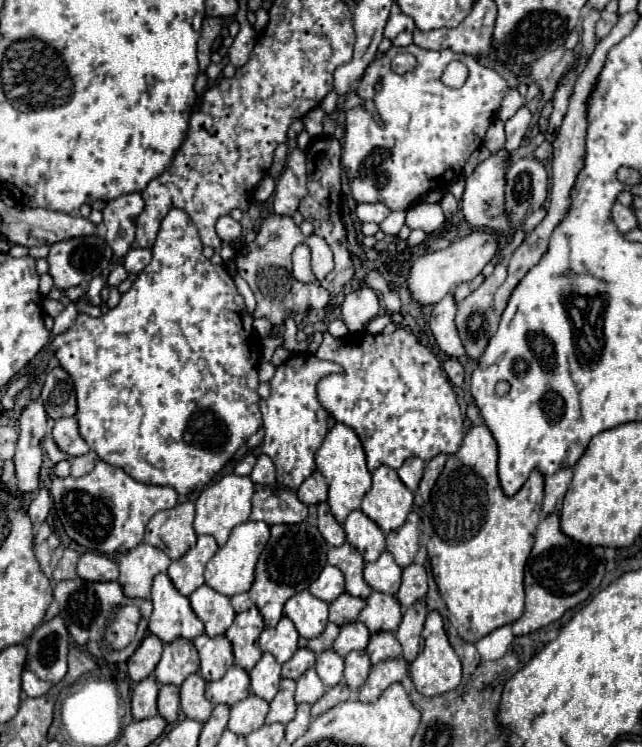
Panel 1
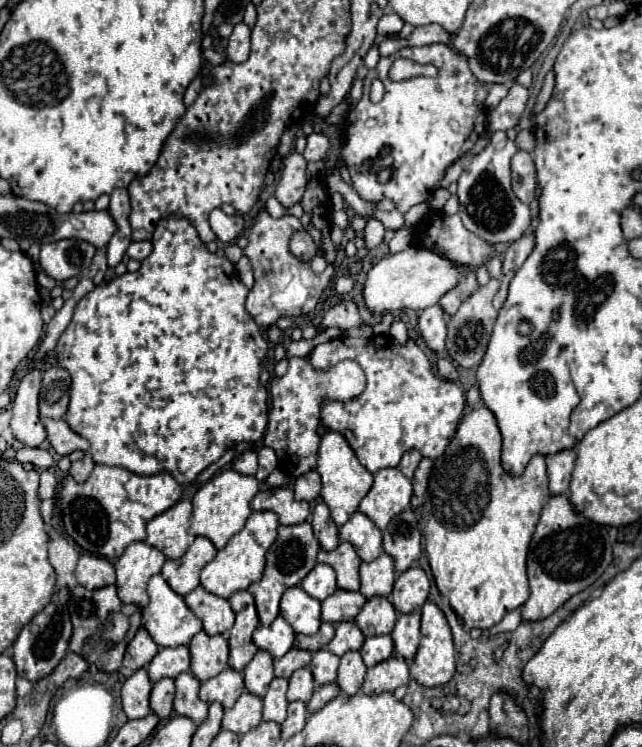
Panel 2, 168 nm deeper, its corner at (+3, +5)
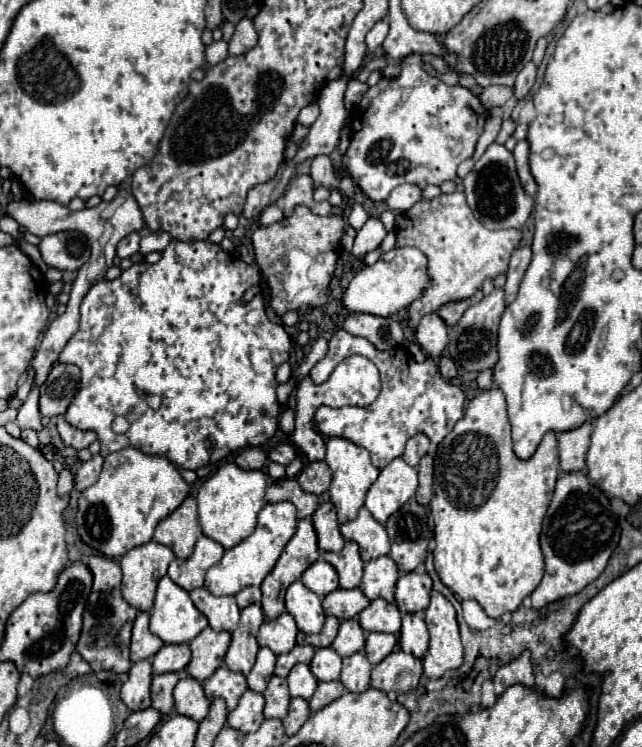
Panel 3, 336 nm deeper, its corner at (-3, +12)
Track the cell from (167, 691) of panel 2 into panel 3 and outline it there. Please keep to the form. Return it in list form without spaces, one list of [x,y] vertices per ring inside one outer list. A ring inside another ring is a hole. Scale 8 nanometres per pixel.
[[[158,674],[152,678],[152,708],[156,708],[160,714],[170,714],[174,708],[172,690],[178,682],[178,674]]]

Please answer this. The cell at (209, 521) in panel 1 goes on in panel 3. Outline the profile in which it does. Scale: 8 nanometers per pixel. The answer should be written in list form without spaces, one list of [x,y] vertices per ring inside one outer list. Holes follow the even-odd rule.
[[[234,462],[222,464],[214,476],[210,476],[198,492],[198,520],[202,532],[222,544],[226,550],[248,538],[256,528],[256,516],[266,506],[266,476],[264,472],[244,472]]]

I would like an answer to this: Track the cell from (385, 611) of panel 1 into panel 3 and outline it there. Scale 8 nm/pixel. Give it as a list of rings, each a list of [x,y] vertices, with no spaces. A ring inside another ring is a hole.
[[[376,598],[358,614],[360,626],[368,632],[400,632],[400,610],[396,604],[386,602],[384,598]]]

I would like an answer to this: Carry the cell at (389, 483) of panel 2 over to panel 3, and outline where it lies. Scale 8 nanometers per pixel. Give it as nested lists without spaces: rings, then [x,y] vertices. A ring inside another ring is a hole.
[[[394,458],[380,470],[380,476],[370,486],[364,506],[380,524],[386,524],[386,520],[414,496],[416,488],[416,468],[408,466],[402,458]]]

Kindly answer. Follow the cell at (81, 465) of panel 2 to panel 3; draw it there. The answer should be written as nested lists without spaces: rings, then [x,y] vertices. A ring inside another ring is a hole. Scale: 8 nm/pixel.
[[[94,454],[92,460],[82,462],[80,468],[76,470],[76,476],[74,476],[74,488],[78,492],[82,492],[84,488],[90,488],[98,480],[102,464],[104,464],[104,458],[100,454]]]

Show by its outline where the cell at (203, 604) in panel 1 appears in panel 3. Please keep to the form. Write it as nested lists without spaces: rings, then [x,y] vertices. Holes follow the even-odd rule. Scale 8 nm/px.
[[[196,588],[190,592],[190,598],[194,606],[208,618],[212,630],[234,632],[238,628],[240,610],[234,596],[214,596],[206,588]]]

